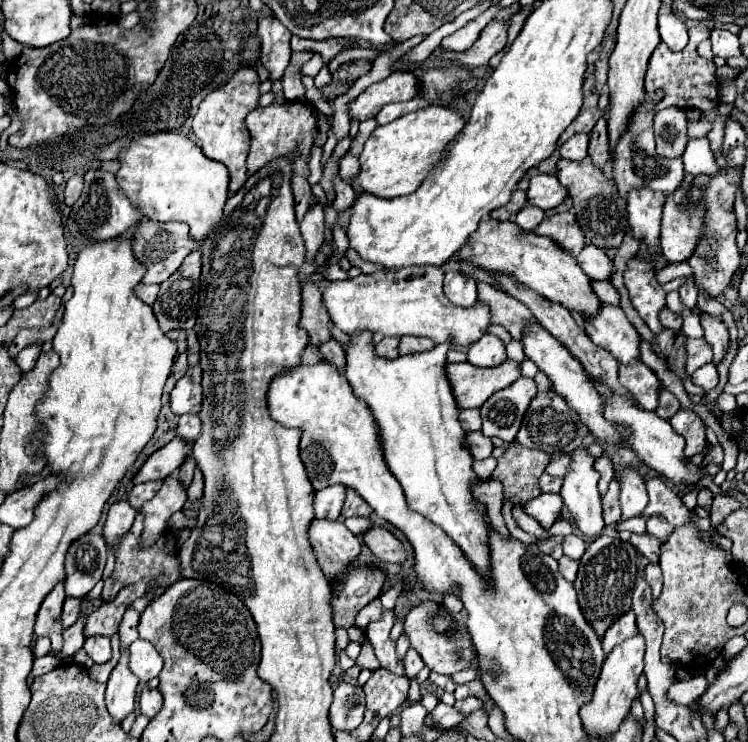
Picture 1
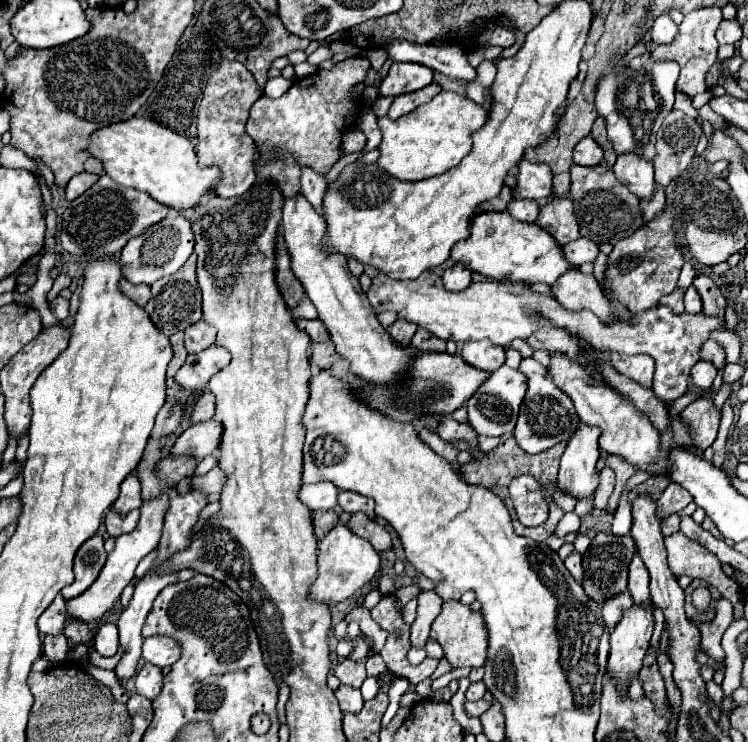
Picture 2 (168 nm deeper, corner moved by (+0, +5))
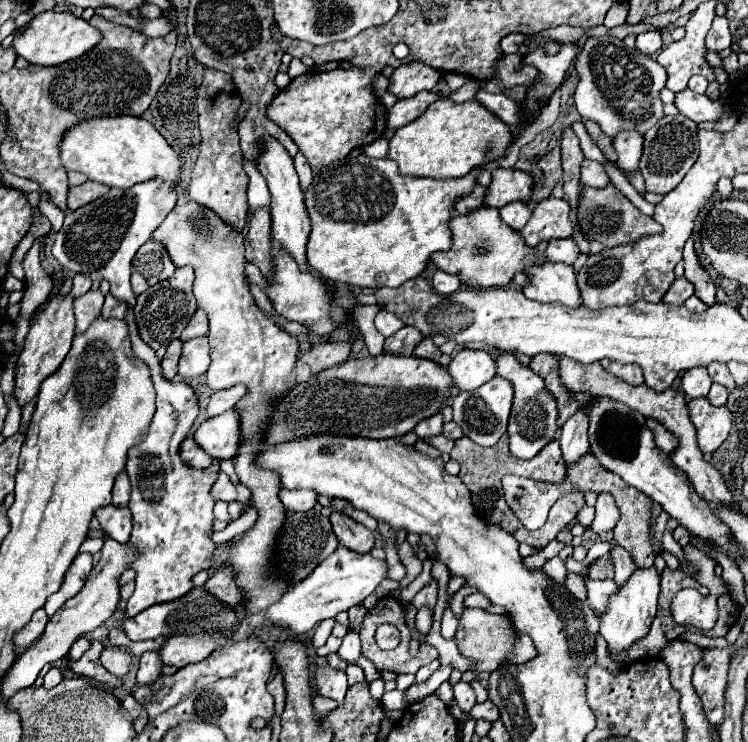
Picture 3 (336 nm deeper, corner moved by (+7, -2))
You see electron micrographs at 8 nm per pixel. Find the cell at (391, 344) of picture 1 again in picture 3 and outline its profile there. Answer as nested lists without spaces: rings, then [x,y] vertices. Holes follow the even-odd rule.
[[[403,326],[401,330],[397,330],[393,336],[389,336],[385,340],[383,352],[385,354],[401,354],[401,356],[411,356],[413,348],[417,346],[417,342],[421,340],[421,332],[417,332],[417,328],[413,326]]]

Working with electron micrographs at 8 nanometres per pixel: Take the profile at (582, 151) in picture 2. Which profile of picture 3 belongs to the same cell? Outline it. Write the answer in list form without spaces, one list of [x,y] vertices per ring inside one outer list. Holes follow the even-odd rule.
[[[583,160],[581,162],[581,184],[593,186],[593,188],[603,188],[609,184],[609,178],[599,162],[593,160]]]

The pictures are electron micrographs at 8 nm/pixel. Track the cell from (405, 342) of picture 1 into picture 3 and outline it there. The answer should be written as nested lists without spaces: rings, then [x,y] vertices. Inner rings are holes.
[[[423,338],[421,344],[417,344],[417,348],[413,350],[413,356],[433,360],[433,362],[437,362],[437,364],[441,364],[441,366],[447,366],[449,360],[451,360],[451,356],[441,354],[441,350],[439,350],[439,348],[433,344],[433,340],[429,340],[429,338]]]

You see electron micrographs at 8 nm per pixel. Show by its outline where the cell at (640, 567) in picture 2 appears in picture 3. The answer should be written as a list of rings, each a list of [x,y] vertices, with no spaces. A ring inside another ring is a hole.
[[[615,546],[611,550],[611,558],[615,562],[615,582],[617,582],[617,586],[621,586],[621,584],[625,584],[625,580],[629,580],[629,574],[633,574],[637,570],[637,566],[633,564],[629,552],[621,546]]]

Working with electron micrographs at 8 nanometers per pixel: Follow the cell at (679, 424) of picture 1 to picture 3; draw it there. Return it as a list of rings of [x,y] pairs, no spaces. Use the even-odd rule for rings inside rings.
[[[697,398],[687,404],[689,418],[697,428],[697,442],[701,452],[715,452],[731,430],[731,412],[725,406],[713,406],[707,398]]]

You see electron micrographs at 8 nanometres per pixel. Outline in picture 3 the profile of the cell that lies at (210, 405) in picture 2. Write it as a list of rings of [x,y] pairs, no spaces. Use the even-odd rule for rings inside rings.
[[[237,384],[233,388],[227,388],[227,390],[219,390],[219,392],[213,392],[213,396],[209,398],[207,402],[207,418],[213,418],[213,416],[219,416],[227,410],[231,410],[235,406],[235,402],[247,392],[247,388],[243,384]]]

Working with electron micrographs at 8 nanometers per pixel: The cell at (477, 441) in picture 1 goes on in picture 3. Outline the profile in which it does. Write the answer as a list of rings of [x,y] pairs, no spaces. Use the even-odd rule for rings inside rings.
[[[435,414],[423,422],[419,422],[415,426],[415,434],[419,438],[433,438],[433,436],[439,436],[443,432],[443,420],[441,420],[441,414]]]

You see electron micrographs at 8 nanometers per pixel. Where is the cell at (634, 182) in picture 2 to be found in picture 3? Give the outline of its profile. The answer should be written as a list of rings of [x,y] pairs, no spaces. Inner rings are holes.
[[[621,132],[615,140],[613,146],[619,154],[617,158],[617,168],[625,174],[635,174],[639,172],[637,164],[641,160],[641,152],[643,152],[643,138],[637,132]]]

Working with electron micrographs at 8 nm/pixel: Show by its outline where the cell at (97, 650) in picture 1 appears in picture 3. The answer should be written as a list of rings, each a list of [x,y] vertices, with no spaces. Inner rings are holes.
[[[105,648],[101,652],[101,664],[115,676],[123,676],[127,674],[127,670],[131,668],[131,654],[121,652],[119,648]]]

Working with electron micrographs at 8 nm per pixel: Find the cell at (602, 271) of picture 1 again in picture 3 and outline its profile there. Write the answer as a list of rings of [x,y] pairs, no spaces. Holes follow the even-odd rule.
[[[573,238],[565,240],[551,240],[545,250],[545,258],[549,262],[563,262],[563,264],[573,264],[579,256],[579,246],[575,244]]]

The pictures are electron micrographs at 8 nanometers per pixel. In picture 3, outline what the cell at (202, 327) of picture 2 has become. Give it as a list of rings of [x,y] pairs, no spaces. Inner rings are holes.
[[[197,310],[195,316],[191,318],[191,322],[187,324],[187,328],[183,330],[181,342],[183,342],[183,340],[193,340],[193,338],[197,338],[197,336],[205,336],[207,330],[209,330],[209,322],[207,322],[205,312],[203,312],[203,310]]]

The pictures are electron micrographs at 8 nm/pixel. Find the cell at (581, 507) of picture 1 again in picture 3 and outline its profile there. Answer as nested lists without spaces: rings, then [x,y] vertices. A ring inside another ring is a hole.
[[[577,410],[561,428],[561,452],[565,466],[575,464],[581,456],[589,454],[589,438],[587,438],[589,418],[583,410]]]

